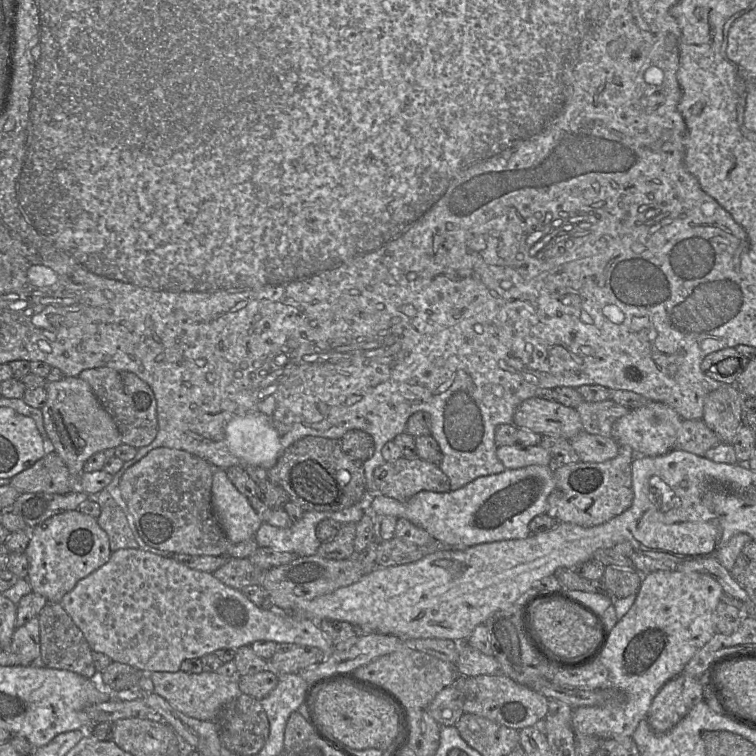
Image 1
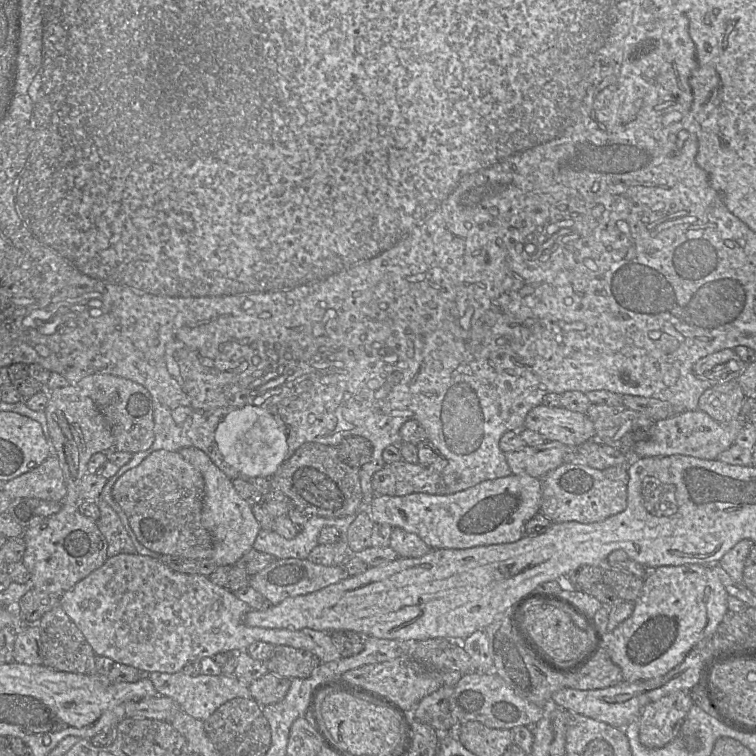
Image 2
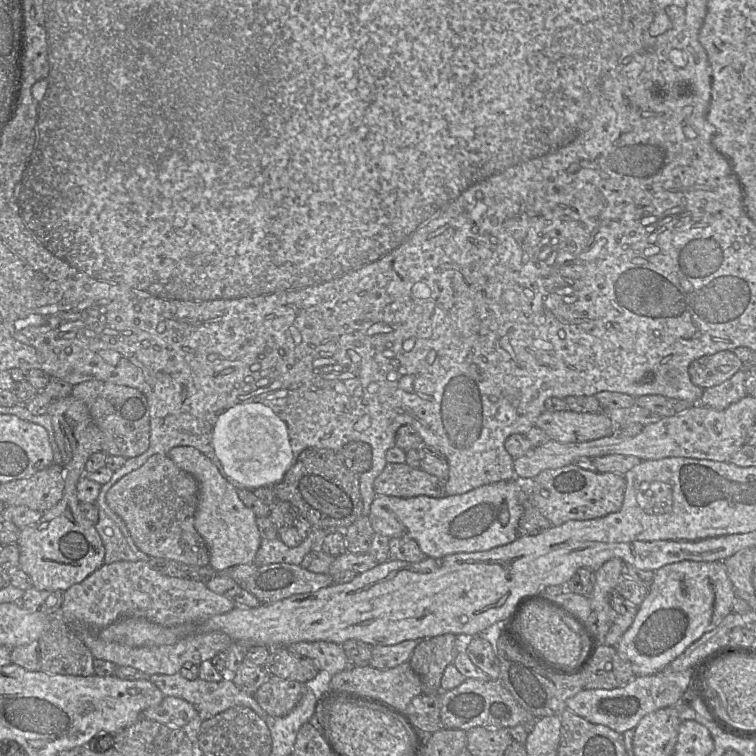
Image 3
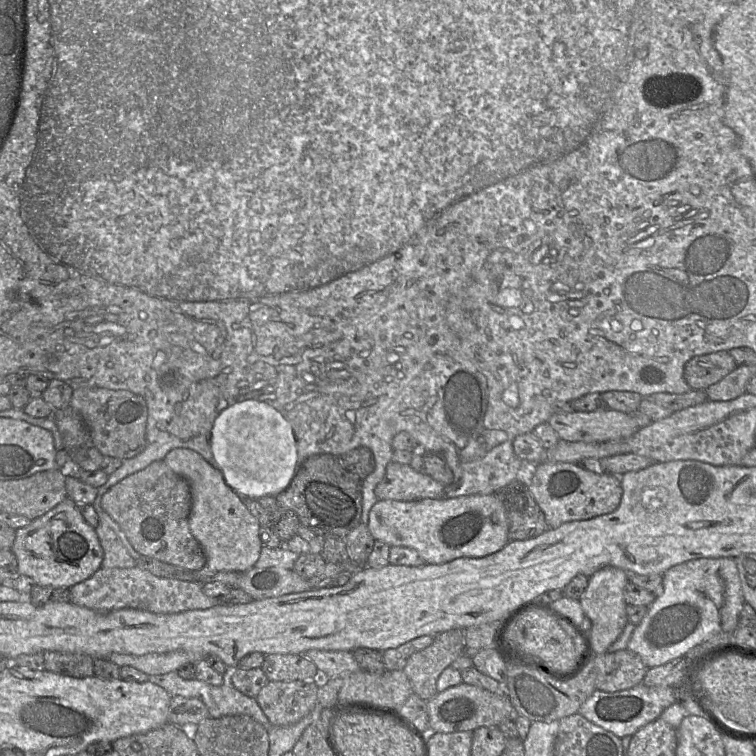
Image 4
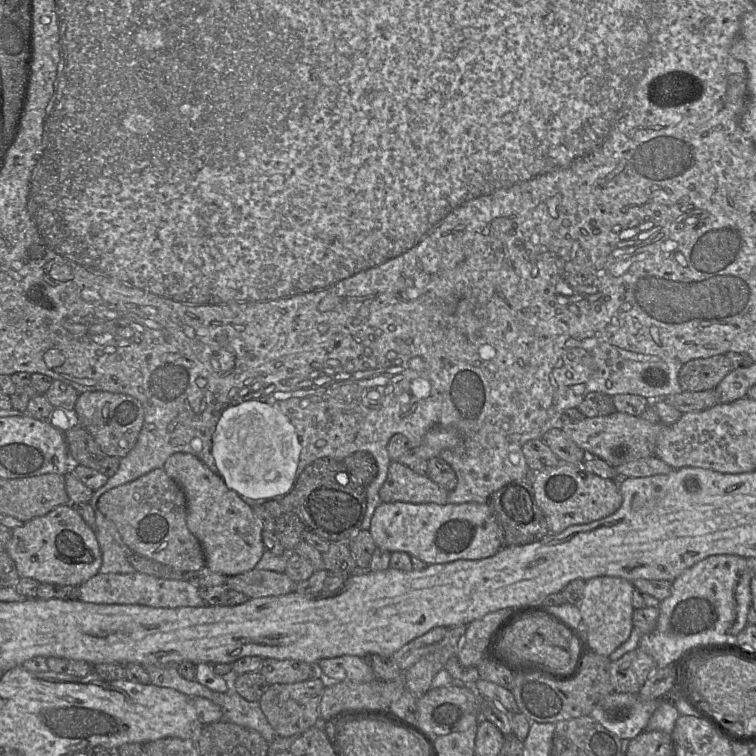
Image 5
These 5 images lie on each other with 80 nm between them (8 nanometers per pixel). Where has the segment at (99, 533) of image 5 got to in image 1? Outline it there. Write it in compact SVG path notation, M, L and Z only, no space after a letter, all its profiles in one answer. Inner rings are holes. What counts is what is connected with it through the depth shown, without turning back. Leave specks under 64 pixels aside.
M104 488L95 496L89 496L89 498L100 506L100 515L97 522L108 535L111 552L119 549L138 548L123 510L108 491Z

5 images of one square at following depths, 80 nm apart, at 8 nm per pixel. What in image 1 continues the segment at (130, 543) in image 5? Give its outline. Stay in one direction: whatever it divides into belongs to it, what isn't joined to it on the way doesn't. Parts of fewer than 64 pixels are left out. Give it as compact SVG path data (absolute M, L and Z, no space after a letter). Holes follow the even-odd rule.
M158 447L124 472L119 482L120 493L147 545L192 556L248 558L256 551L255 537L234 544L218 524L212 509L214 469L208 461L184 450Z

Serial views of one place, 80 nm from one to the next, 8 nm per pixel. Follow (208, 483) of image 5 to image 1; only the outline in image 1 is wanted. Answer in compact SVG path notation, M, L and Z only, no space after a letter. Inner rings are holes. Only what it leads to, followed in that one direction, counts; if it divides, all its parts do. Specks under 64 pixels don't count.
M214 469L211 494L214 516L230 542L236 544L255 537L263 521L251 507L248 498L231 483L224 469Z

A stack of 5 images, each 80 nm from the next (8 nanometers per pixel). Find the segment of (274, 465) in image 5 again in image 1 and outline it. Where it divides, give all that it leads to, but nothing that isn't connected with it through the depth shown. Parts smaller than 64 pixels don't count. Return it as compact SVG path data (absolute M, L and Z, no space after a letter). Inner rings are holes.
M263 414L234 417L226 426L225 436L230 453L236 456L242 465L256 466L268 470L277 463L283 452L277 429Z

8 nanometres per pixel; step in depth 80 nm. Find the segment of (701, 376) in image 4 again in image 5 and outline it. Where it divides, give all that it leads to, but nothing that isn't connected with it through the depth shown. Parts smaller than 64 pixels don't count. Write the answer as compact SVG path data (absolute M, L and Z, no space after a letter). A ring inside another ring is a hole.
M719 354L686 362L678 378L682 391L704 391L715 389L731 370L730 360L726 355Z

